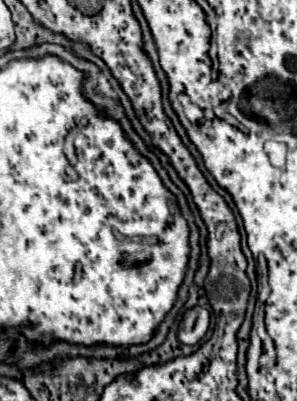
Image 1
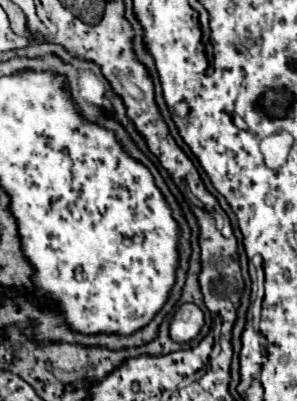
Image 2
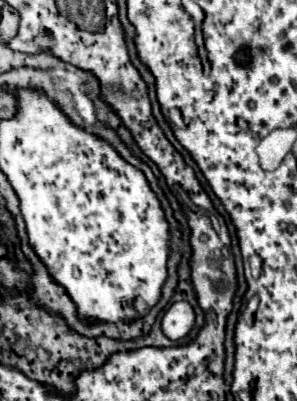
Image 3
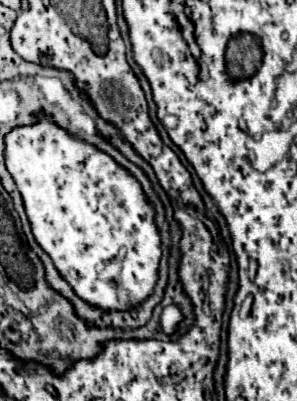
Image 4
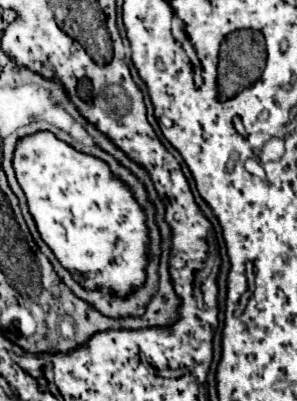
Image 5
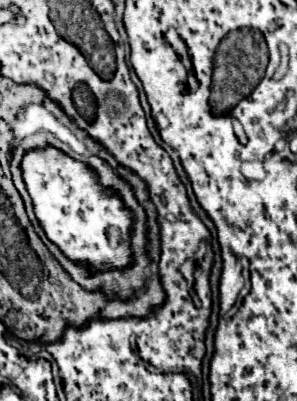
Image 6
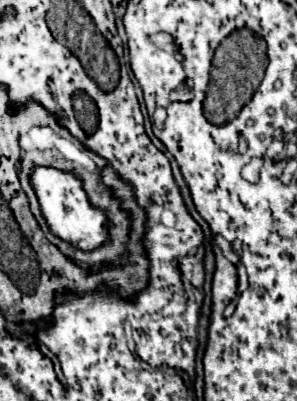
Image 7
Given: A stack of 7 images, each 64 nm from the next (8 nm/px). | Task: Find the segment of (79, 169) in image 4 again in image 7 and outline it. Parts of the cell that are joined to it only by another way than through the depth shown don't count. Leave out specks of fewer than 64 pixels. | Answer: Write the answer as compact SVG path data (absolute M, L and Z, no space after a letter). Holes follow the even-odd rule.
M36 168L30 182L38 194L42 214L56 236L60 236L62 240L68 240L70 244L74 244L82 250L92 250L106 240L104 212L100 212L88 204L88 198L80 186L80 180L76 180L68 172L60 172L54 168Z

